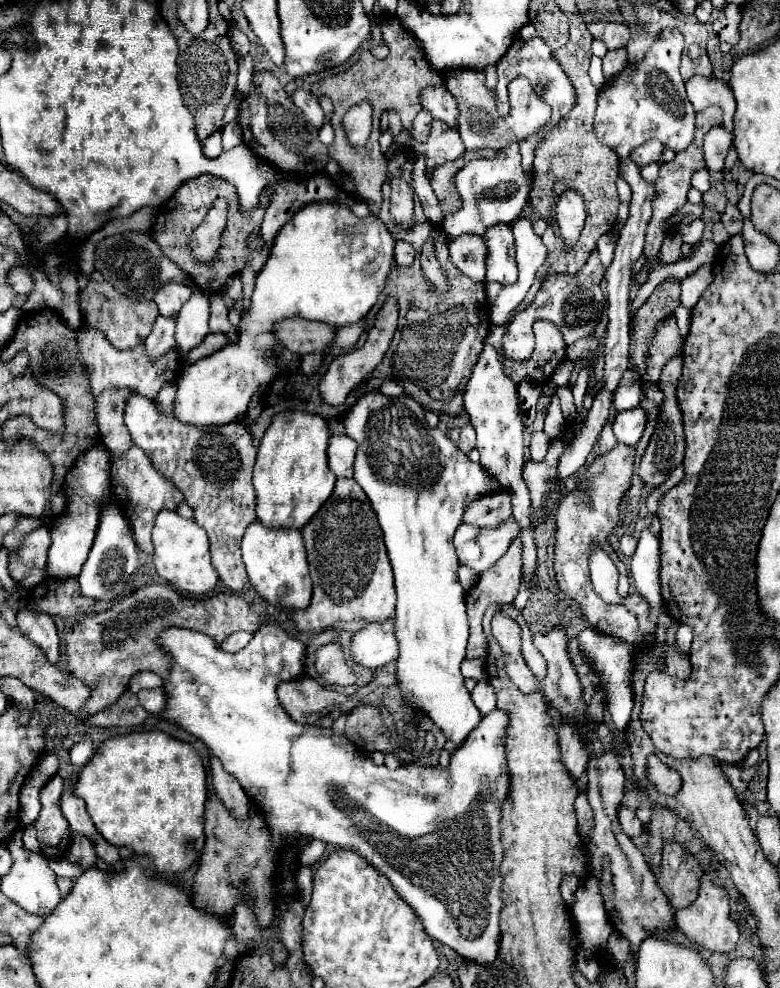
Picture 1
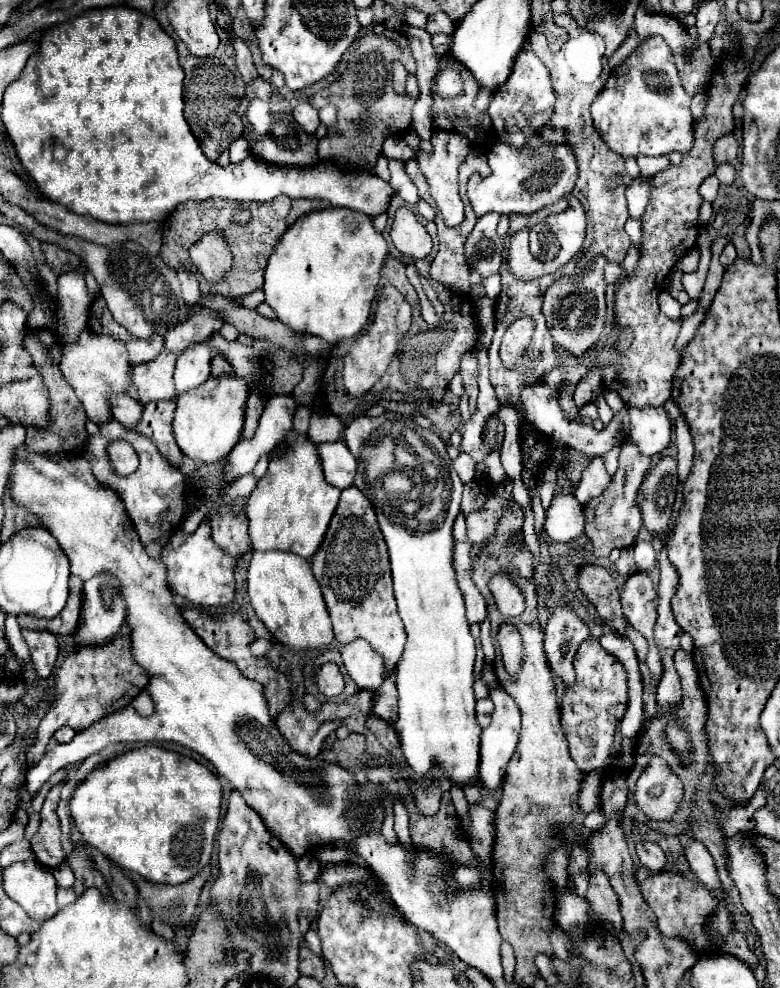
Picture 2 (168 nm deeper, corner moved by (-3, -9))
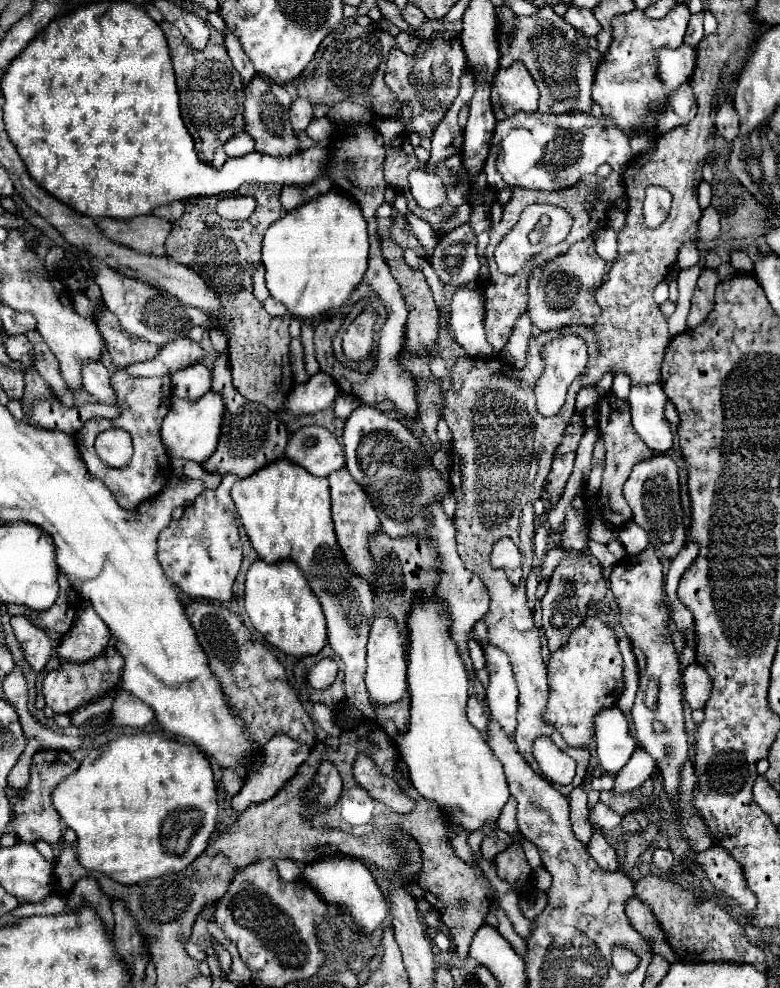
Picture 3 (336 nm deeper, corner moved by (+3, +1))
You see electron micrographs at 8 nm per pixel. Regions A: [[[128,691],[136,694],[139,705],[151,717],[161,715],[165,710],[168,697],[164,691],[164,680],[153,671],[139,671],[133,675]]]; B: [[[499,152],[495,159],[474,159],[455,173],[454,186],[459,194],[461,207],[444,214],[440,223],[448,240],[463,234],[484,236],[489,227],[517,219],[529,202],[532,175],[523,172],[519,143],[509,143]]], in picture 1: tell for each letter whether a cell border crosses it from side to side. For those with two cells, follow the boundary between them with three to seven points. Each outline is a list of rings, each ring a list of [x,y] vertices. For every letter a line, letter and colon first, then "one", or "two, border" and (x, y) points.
A: two, border (163, 688), (144, 688), (135, 693)
B: one

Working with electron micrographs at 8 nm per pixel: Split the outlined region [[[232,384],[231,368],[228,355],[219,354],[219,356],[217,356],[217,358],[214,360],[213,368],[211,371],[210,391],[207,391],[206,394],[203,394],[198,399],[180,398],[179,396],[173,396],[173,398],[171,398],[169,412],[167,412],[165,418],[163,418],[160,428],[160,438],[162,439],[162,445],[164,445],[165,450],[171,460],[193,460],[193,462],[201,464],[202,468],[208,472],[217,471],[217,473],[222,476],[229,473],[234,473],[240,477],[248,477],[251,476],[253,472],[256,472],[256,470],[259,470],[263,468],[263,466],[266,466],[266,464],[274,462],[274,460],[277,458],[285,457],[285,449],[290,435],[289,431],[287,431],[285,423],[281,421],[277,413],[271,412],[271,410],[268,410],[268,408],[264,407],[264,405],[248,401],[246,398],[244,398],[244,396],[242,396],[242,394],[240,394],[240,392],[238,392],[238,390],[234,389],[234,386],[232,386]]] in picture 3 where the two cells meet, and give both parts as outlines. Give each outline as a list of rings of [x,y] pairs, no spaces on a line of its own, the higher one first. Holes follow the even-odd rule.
[[[219,354],[211,371],[211,389],[222,394],[226,413],[217,449],[201,466],[205,471],[217,471],[222,476],[234,473],[240,477],[248,477],[277,458],[285,457],[290,433],[277,413],[271,412],[262,404],[248,401],[232,384],[228,355]]]
[[[213,389],[198,399],[171,398],[169,412],[162,420],[160,438],[171,460],[193,460],[198,464],[210,459],[218,446],[226,406],[220,392]]]

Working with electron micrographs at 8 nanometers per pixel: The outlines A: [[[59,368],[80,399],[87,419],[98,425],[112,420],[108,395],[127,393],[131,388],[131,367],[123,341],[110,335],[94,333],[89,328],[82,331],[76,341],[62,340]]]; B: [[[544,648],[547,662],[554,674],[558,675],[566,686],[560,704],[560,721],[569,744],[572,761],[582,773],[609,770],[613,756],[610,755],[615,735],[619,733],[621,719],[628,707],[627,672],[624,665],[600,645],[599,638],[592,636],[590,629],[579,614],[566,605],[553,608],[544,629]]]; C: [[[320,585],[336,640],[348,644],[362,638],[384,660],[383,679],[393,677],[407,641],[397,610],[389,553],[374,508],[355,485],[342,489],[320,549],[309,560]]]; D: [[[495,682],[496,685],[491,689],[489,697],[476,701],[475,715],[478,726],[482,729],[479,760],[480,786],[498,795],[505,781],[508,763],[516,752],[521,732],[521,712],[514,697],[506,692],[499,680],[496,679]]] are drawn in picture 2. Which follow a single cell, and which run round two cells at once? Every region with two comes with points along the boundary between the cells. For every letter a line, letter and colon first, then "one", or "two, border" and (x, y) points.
A: one
B: two, border (591, 635), (579, 646), (573, 657), (574, 678), (572, 683), (566, 687)
C: one
D: two, border (489, 696), (493, 709), (489, 723), (482, 729)

